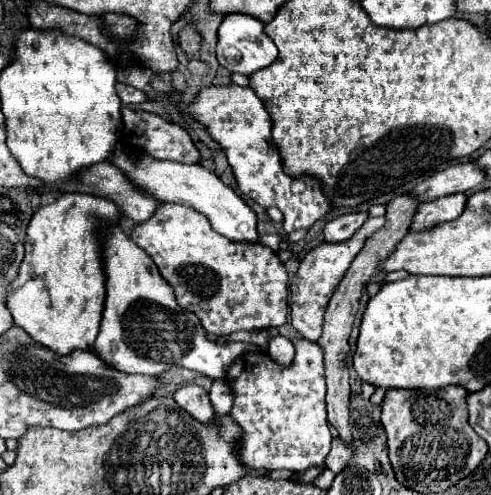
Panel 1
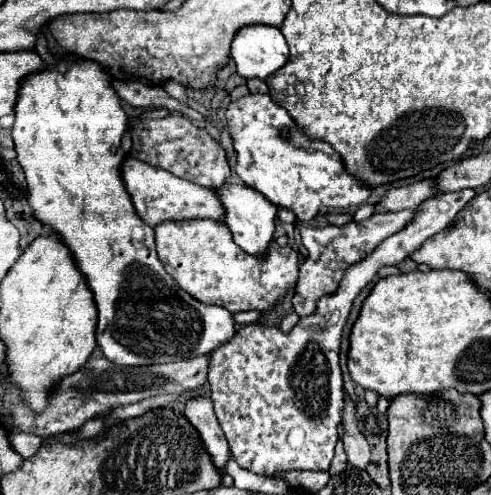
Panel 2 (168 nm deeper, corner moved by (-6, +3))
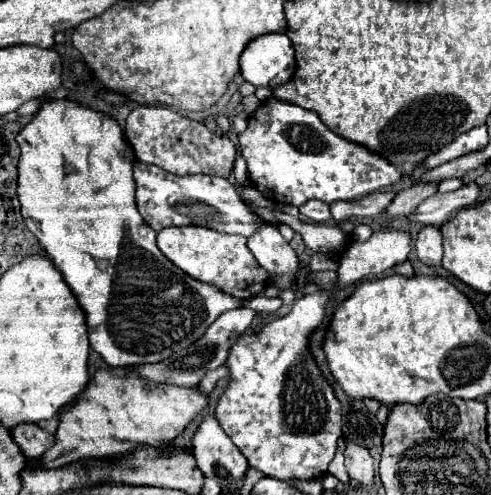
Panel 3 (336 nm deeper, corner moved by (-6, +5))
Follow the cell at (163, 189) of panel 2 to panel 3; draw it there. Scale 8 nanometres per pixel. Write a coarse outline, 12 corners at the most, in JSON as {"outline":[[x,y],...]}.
{"outline":[[137,162],[137,208],[155,230],[245,238],[273,224],[219,176]]}

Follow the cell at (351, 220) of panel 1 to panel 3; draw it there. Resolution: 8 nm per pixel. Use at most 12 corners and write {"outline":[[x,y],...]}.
{"outline":[[309,200],[299,212],[313,222],[331,220],[329,204]]}

